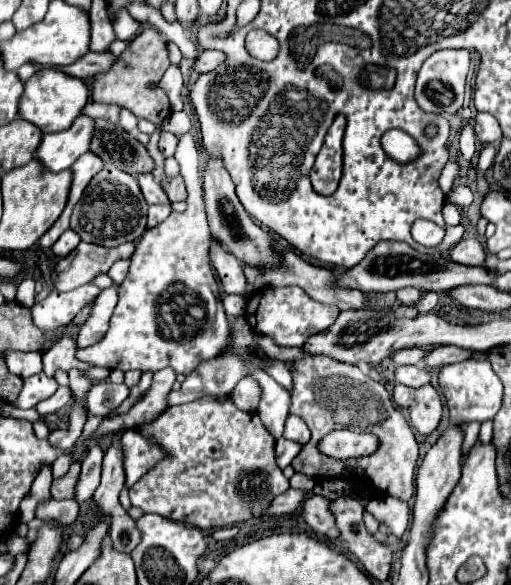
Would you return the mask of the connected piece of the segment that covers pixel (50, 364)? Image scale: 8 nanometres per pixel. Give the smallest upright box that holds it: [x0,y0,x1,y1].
[43,335,93,377]

